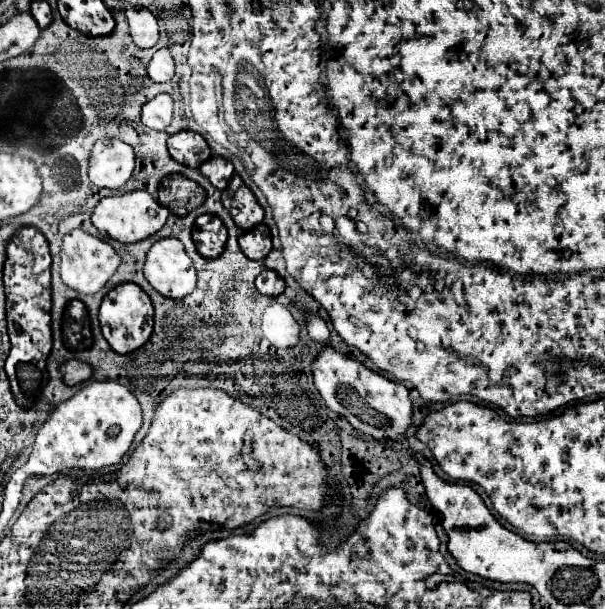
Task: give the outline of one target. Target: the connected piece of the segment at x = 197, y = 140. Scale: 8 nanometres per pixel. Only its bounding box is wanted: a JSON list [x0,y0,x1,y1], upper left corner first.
[167,131,211,167]

